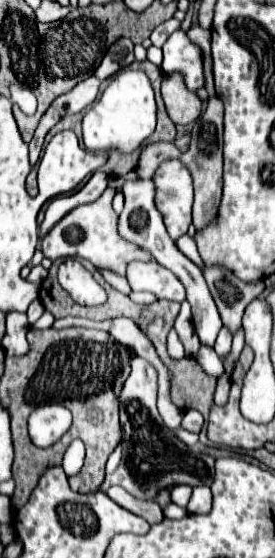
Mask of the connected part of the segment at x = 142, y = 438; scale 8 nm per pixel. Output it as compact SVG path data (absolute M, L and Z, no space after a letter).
M133 358L131 374L121 394L121 426L123 440L107 462L105 482L121 486L141 500L155 500L155 494L169 484L209 486L215 476L215 458L195 454L185 446L173 430L165 428L157 412L157 370L143 358Z

